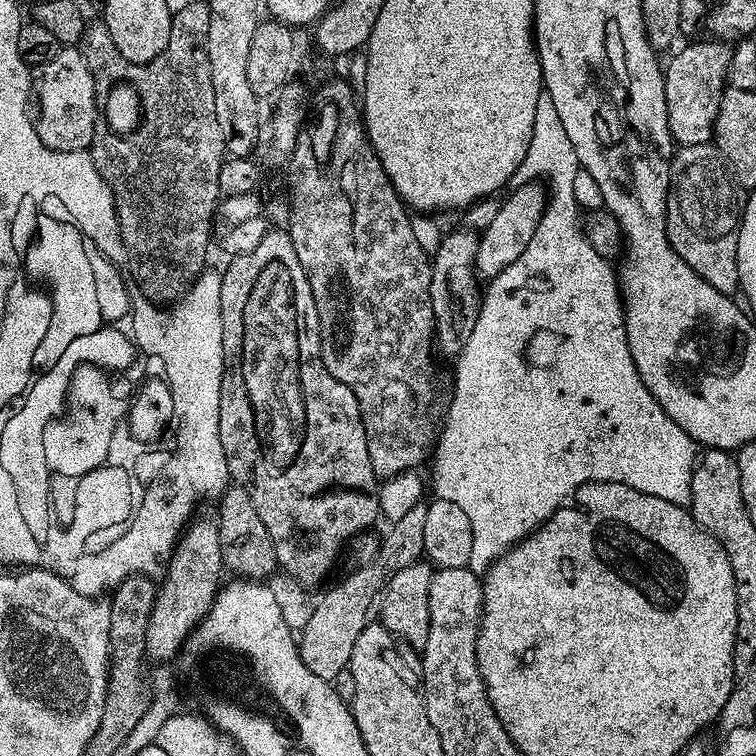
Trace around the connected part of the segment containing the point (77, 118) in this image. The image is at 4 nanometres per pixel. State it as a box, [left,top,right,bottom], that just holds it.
[33,46,98,152]

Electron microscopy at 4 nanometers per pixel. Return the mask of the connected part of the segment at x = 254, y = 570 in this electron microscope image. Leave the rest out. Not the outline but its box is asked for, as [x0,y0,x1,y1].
[214,486,277,581]

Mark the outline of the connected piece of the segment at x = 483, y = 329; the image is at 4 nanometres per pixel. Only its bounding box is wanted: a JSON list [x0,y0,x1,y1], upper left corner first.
[430,122,698,574]

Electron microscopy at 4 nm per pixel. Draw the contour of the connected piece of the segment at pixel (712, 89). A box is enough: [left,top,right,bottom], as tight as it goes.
[664,38,733,146]

